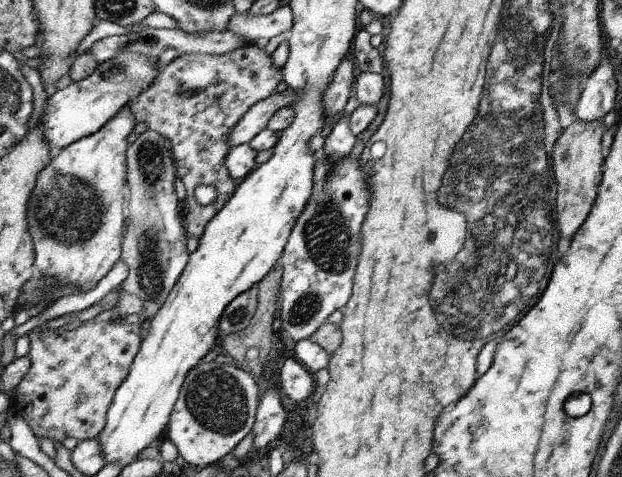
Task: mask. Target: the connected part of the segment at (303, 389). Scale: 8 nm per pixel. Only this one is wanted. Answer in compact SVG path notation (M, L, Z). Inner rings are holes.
M285 358L280 367L280 387L293 404L306 400L315 390L315 376L294 358Z

